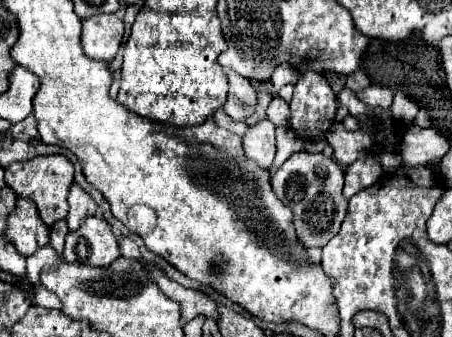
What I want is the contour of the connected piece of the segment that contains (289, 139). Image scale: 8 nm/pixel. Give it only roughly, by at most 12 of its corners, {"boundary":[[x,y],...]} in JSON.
{"boundary":[[290,126],[276,128],[272,171],[302,150],[302,140]]}

